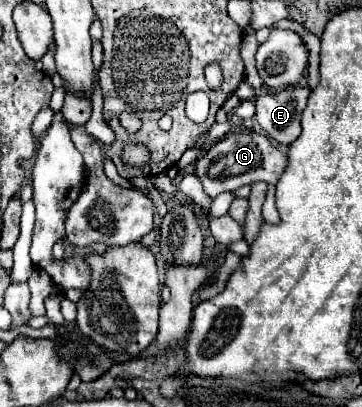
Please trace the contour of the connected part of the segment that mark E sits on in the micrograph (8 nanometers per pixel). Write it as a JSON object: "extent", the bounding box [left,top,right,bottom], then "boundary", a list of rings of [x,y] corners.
{"extent":[255,86,309,146],"boundary":[[[309,86],[287,88],[279,94],[261,94],[255,100],[255,120],[269,138],[287,146],[301,134],[301,114],[309,92]]]}

